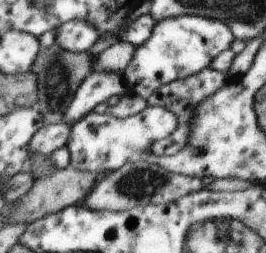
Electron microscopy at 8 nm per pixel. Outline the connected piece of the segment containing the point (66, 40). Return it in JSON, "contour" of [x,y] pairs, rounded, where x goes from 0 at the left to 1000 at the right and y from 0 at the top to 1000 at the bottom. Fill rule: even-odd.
{"contour":[[[267,79],[218,111],[207,162],[274,209],[331,206],[372,154],[361,99],[320,79]]]}

